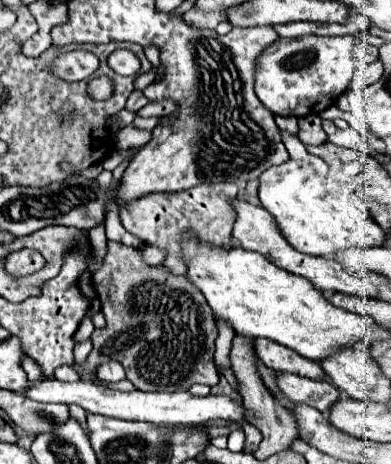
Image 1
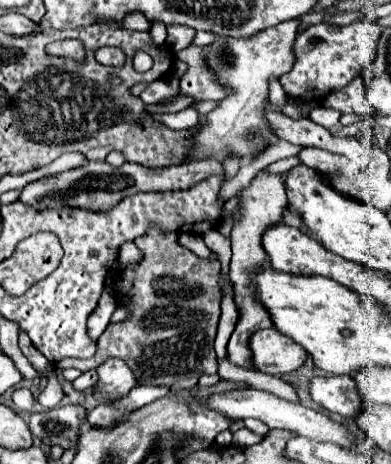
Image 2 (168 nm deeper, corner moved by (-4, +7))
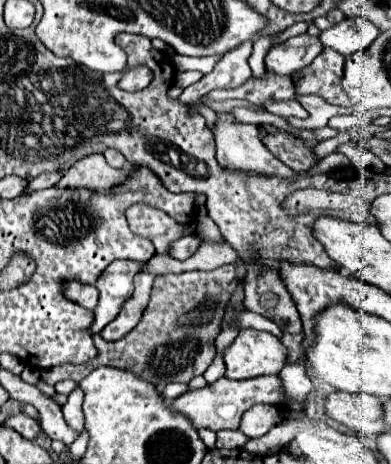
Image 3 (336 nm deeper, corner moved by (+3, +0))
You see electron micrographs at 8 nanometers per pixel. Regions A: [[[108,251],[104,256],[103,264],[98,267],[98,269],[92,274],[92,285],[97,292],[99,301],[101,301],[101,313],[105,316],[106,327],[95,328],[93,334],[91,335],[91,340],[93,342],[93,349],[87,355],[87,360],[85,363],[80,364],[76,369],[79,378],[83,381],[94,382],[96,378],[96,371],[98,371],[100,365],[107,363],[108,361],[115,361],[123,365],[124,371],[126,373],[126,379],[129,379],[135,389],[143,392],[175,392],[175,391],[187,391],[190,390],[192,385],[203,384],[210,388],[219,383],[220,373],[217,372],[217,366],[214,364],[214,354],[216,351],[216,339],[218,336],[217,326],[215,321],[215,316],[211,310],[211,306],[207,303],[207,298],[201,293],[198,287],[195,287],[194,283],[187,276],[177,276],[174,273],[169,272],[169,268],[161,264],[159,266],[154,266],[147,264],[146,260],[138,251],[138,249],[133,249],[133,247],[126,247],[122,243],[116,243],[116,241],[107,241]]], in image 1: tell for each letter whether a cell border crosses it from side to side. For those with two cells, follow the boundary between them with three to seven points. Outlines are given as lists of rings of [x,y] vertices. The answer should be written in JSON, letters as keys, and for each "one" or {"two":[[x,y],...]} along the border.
{"A":"one"}

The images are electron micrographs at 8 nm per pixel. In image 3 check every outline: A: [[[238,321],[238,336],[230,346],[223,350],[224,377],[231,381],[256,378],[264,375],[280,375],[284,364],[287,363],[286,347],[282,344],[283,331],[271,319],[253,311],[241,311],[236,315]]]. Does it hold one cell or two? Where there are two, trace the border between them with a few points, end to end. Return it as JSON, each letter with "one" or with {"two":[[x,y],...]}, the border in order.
{"A":{"two":[[239,329],[243,327],[262,329],[273,333],[280,339]]}}

